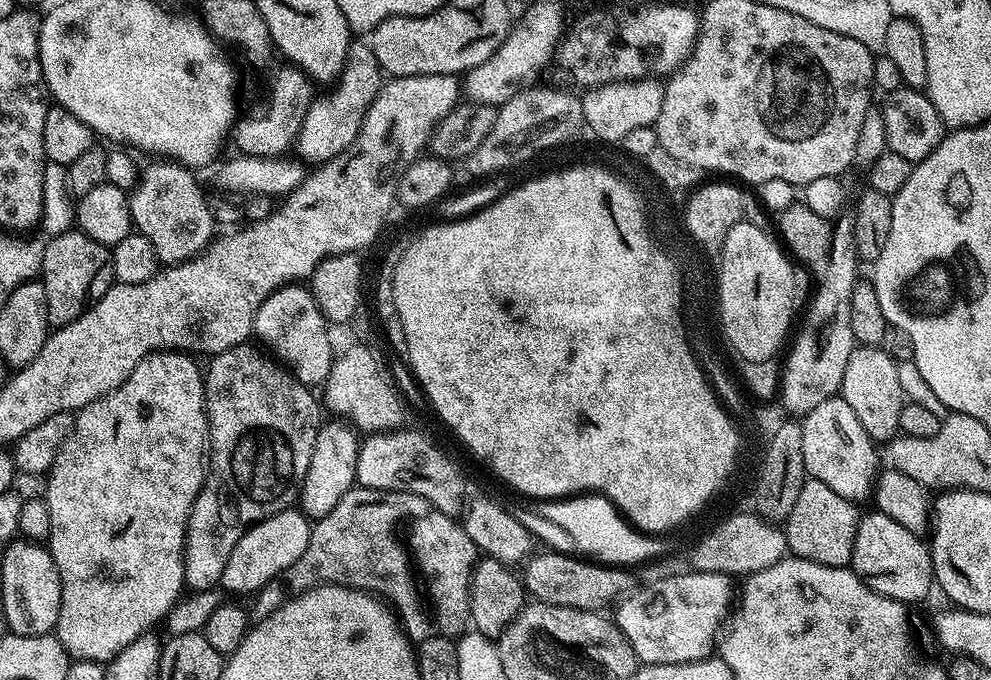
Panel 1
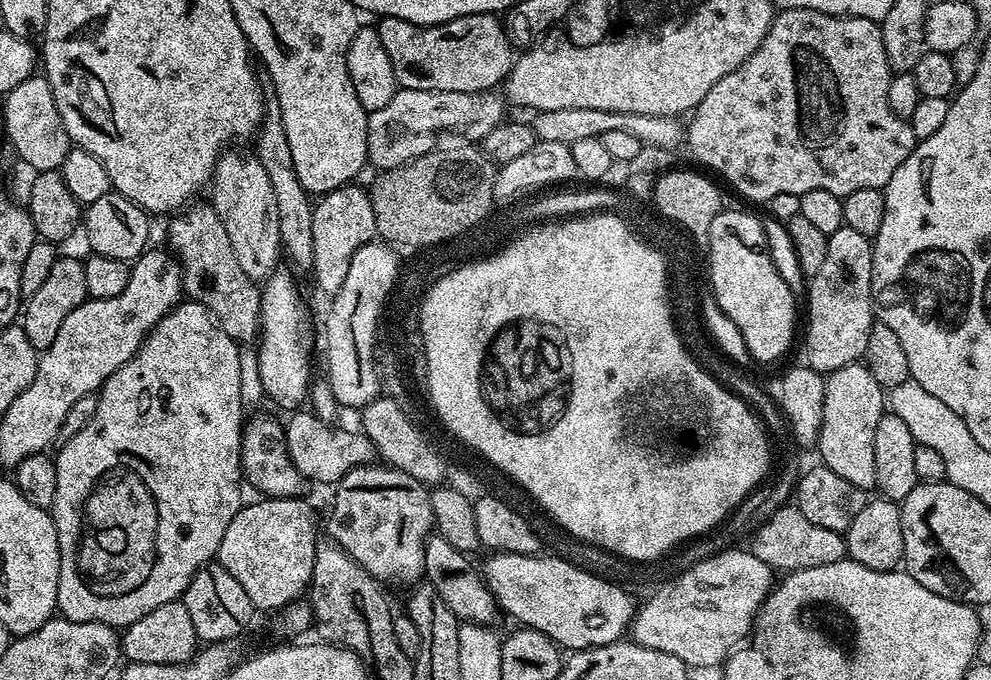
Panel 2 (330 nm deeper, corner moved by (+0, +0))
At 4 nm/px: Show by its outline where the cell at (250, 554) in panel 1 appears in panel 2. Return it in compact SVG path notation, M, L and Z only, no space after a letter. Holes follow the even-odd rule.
M260 498L257 504L245 503L240 512L234 514L230 526L226 526L226 534L222 534L222 546L218 546L216 560L234 574L242 590L246 590L253 609L260 611L261 608L268 614L305 595L314 574L317 539L316 520L304 498Z

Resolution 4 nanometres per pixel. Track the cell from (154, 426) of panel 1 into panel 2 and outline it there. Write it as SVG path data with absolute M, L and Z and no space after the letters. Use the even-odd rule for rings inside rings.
M195 302L177 304L152 327L138 351L121 368L114 370L114 374L110 374L108 381L100 387L94 418L90 418L90 422L86 422L86 426L82 426L82 430L78 430L78 434L74 434L74 438L70 438L70 442L66 442L66 446L55 453L58 490L54 490L54 502L50 511L60 543L56 607L61 617L70 622L104 623L123 630L129 624L138 622L142 614L150 614L150 610L158 610L158 606L166 606L166 602L181 599L197 570L216 560L218 546L222 546L222 534L226 534L226 526L230 526L234 514L238 514L242 507L240 437L246 427L246 405L240 385L240 349L241 345L220 329L207 308Z

